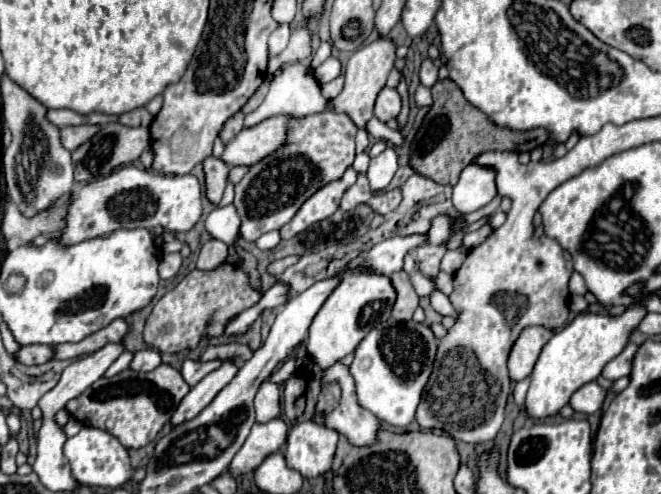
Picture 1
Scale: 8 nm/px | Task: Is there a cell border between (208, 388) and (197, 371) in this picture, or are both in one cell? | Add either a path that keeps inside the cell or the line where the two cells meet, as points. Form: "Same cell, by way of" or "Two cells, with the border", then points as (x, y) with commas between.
Two cells, with the border (191, 387), (196, 386), (210, 372), (218, 370), (228, 360)

